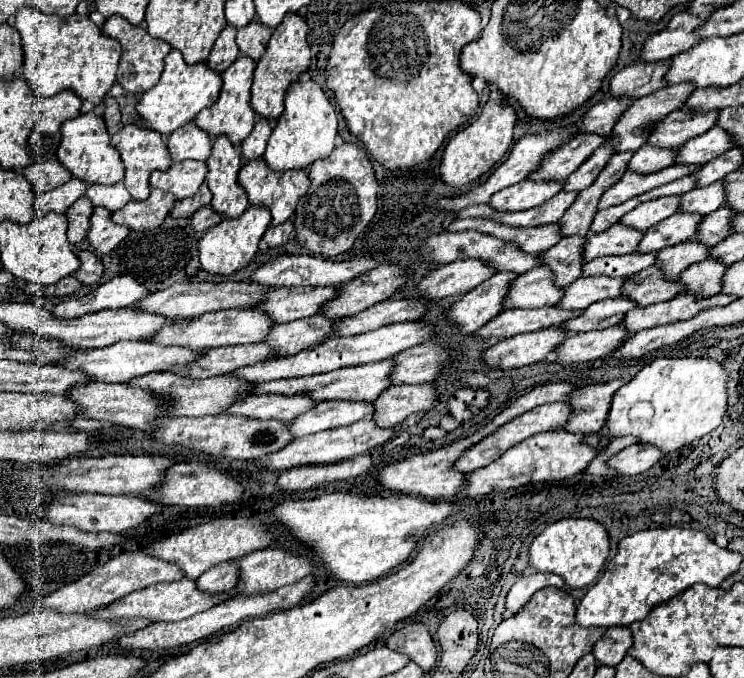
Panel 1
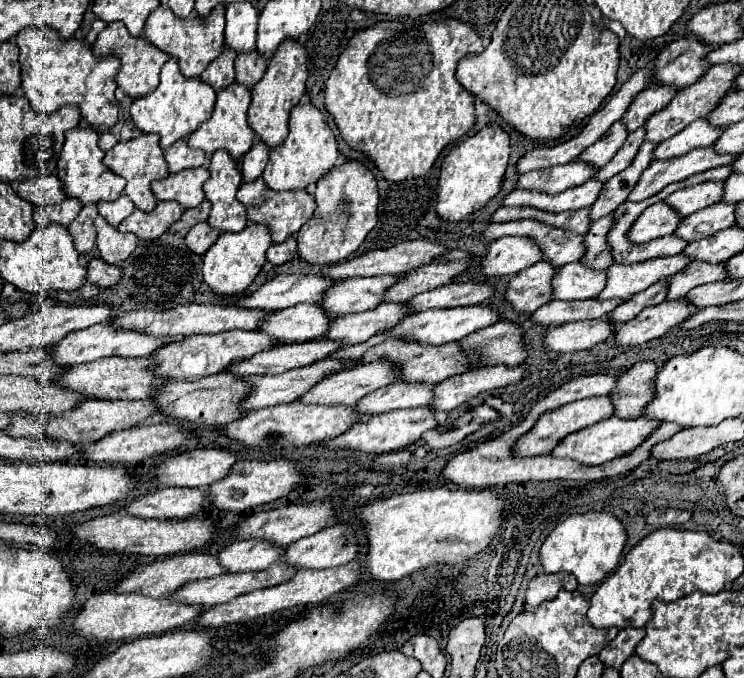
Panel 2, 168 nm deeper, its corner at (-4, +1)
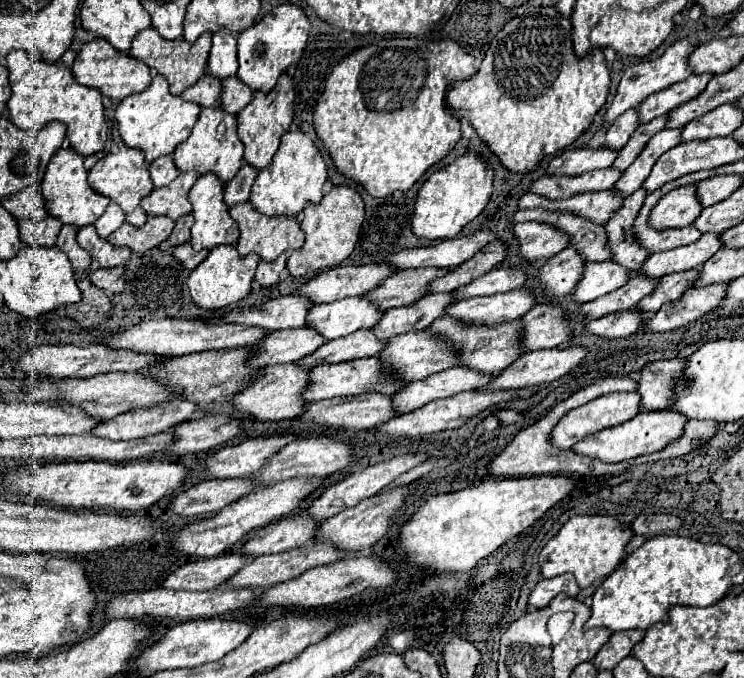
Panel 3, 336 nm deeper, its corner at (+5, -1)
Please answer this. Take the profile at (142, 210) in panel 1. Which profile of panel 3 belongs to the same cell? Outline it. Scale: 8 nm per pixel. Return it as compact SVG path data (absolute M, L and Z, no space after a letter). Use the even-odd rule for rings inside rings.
M149 217L143 227L133 227L129 223L121 225L109 235L111 245L129 247L135 253L145 253L165 241L173 231L173 221L165 217Z

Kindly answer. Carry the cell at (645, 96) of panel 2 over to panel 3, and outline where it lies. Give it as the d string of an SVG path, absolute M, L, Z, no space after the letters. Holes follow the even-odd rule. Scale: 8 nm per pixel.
M691 75L681 83L675 83L655 95L649 95L637 109L639 109L639 119L641 123L649 123L655 117L667 115L669 111L673 111L675 107L695 99L697 95L703 93L703 89L707 87L711 75Z

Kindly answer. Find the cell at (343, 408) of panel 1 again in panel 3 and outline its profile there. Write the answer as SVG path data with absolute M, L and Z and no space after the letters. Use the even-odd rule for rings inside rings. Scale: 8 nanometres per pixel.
M453 367L447 371L435 373L423 381L409 383L405 389L391 395L391 399L393 399L393 405L399 409L399 413L407 413L423 407L429 401L471 391L475 387L485 387L487 383L491 383L491 377L495 379L495 375L483 375L481 371Z

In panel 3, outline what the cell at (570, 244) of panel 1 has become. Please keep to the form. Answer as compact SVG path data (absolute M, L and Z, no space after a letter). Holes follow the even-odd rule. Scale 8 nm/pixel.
M643 187L639 191L635 191L633 195L629 195L623 203L623 207L615 213L615 217L611 217L605 223L607 229L607 237L609 237L609 249L613 251L613 261L617 261L619 265L637 271L637 267L641 267L647 257L651 255L645 247L639 245L635 229L633 229L633 221L635 215L639 213L639 207L643 205L647 197L647 191L643 191Z

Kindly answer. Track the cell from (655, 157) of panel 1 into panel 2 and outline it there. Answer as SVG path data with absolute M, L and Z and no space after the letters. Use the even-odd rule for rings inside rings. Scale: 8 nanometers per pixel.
M696 119L674 137L662 141L654 149L654 159L674 159L698 147L710 147L722 133L722 127L712 127L706 119Z

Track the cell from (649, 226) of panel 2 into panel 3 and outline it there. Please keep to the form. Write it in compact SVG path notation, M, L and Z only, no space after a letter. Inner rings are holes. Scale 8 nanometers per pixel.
M685 185L667 193L653 209L649 221L655 229L675 229L691 225L701 211L697 185Z

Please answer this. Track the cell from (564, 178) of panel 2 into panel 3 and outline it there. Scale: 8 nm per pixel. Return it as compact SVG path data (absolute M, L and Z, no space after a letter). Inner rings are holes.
M589 147L567 149L549 163L547 173L549 175L553 175L553 173L581 175L581 173L593 171L593 169L607 169L615 161L615 155L617 155L617 151L607 149L607 147L599 147L599 149L589 149Z

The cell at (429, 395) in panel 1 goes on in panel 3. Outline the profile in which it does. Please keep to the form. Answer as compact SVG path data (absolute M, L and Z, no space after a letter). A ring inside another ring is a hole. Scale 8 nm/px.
M555 347L539 349L525 353L511 367L499 373L487 387L487 391L497 389L521 389L521 387L539 387L551 383L571 369L575 369L587 355L585 347Z

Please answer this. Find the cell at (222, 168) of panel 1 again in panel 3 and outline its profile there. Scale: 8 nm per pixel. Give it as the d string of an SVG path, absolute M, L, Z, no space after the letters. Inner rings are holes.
M211 173L201 175L189 191L189 201L193 205L193 217L195 217L189 243L193 245L195 251L201 251L201 249L211 251L217 245L235 245L237 243L239 229L237 229L237 223L229 215L229 207L223 201L223 185L215 175L211 175Z

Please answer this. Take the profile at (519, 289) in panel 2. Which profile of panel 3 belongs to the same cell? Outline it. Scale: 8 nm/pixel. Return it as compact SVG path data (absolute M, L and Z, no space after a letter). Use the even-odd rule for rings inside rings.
M567 247L539 269L539 281L545 291L545 297L557 299L575 289L579 275L583 275L583 255L575 247Z

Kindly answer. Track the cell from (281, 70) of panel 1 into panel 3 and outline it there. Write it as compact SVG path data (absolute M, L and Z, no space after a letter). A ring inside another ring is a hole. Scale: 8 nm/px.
M283 73L283 77L279 77L279 83L273 87L273 91L269 95L255 93L253 101L243 111L239 111L239 115L237 115L237 135L239 135L241 143L245 145L243 159L251 167L255 167L257 171L269 167L271 157L277 151L281 137L289 129L289 125L293 121L293 99L295 99L293 81L287 73Z

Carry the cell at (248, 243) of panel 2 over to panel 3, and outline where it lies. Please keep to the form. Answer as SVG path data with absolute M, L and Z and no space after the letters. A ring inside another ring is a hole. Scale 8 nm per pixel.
M219 245L215 249L211 249L207 259L187 279L193 303L199 305L201 309L215 311L215 309L223 309L223 307L229 307L233 303L241 301L251 291L251 281L253 281L257 265L259 265L257 255L239 257L239 253L233 245Z

